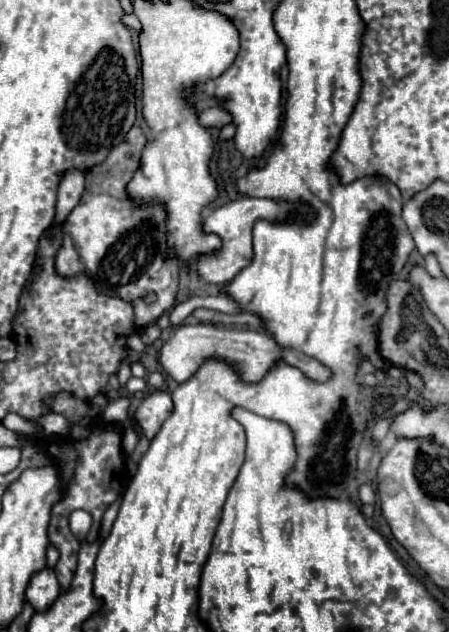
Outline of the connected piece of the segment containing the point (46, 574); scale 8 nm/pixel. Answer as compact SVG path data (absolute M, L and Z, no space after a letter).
M43 568L31 578L25 598L35 608L35 612L45 612L49 610L49 606L53 606L59 594L61 594L61 588L59 588L53 568Z

